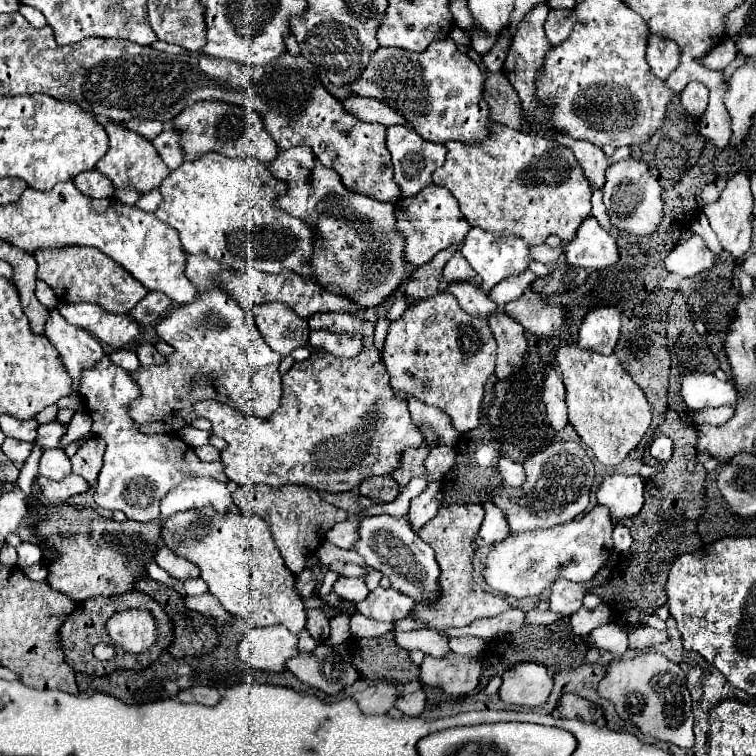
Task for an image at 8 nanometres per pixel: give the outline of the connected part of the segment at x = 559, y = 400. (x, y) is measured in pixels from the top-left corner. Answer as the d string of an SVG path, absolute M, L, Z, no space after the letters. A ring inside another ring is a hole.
M554 365L544 367L544 403L550 425L558 431L568 423L566 403L564 403L564 383Z

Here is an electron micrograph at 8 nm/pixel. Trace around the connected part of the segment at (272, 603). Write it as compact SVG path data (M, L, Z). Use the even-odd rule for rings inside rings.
M204 507L200 511L184 511L168 517L164 521L162 539L166 547L170 547L176 555L186 557L188 561L196 563L200 567L200 577L206 581L210 593L218 597L222 607L230 611L232 615L240 615L252 625L284 625L290 633L298 633L304 629L304 601L294 591L294 575L286 569L280 551L276 549L270 527L256 515L244 515L244 513L228 513L220 517L212 507Z

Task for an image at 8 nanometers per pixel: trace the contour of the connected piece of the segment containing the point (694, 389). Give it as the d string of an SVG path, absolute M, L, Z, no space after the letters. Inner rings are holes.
M688 373L682 379L682 399L684 403L698 411L704 407L722 407L736 405L738 393L728 381L718 381L714 375L706 373Z

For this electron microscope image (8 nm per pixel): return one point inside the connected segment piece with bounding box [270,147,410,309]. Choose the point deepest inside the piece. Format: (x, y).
(359, 254)

